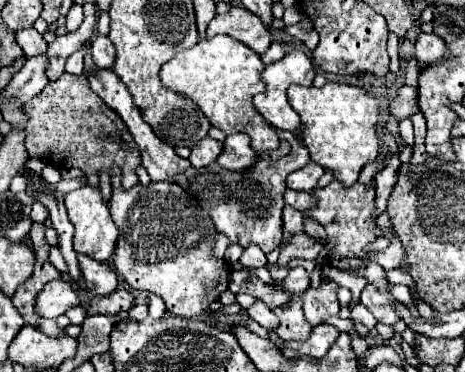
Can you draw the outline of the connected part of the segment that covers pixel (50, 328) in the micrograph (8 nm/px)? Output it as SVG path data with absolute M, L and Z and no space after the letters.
M43 320L39 330L41 330L43 334L47 334L47 336L65 336L65 334L67 334L65 330L61 330L61 328L57 326L55 320Z

